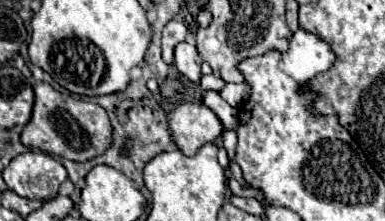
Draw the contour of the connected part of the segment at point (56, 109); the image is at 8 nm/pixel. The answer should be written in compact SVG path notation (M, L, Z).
M41 82L35 86L33 116L21 132L21 142L29 148L39 148L53 156L61 156L75 162L87 162L103 154L107 150L107 144L111 144L111 124L107 112L99 104L73 100L71 96L61 94L49 84Z

